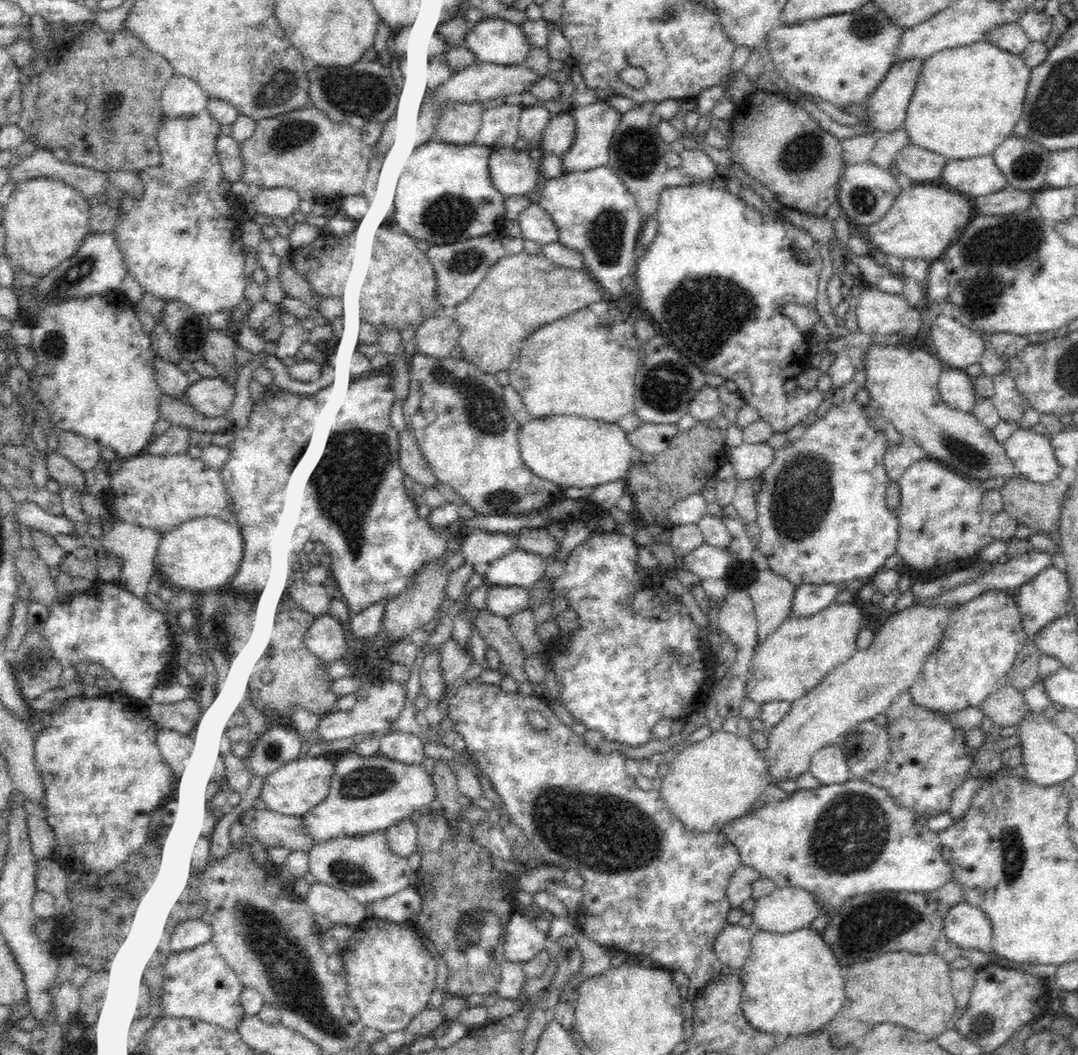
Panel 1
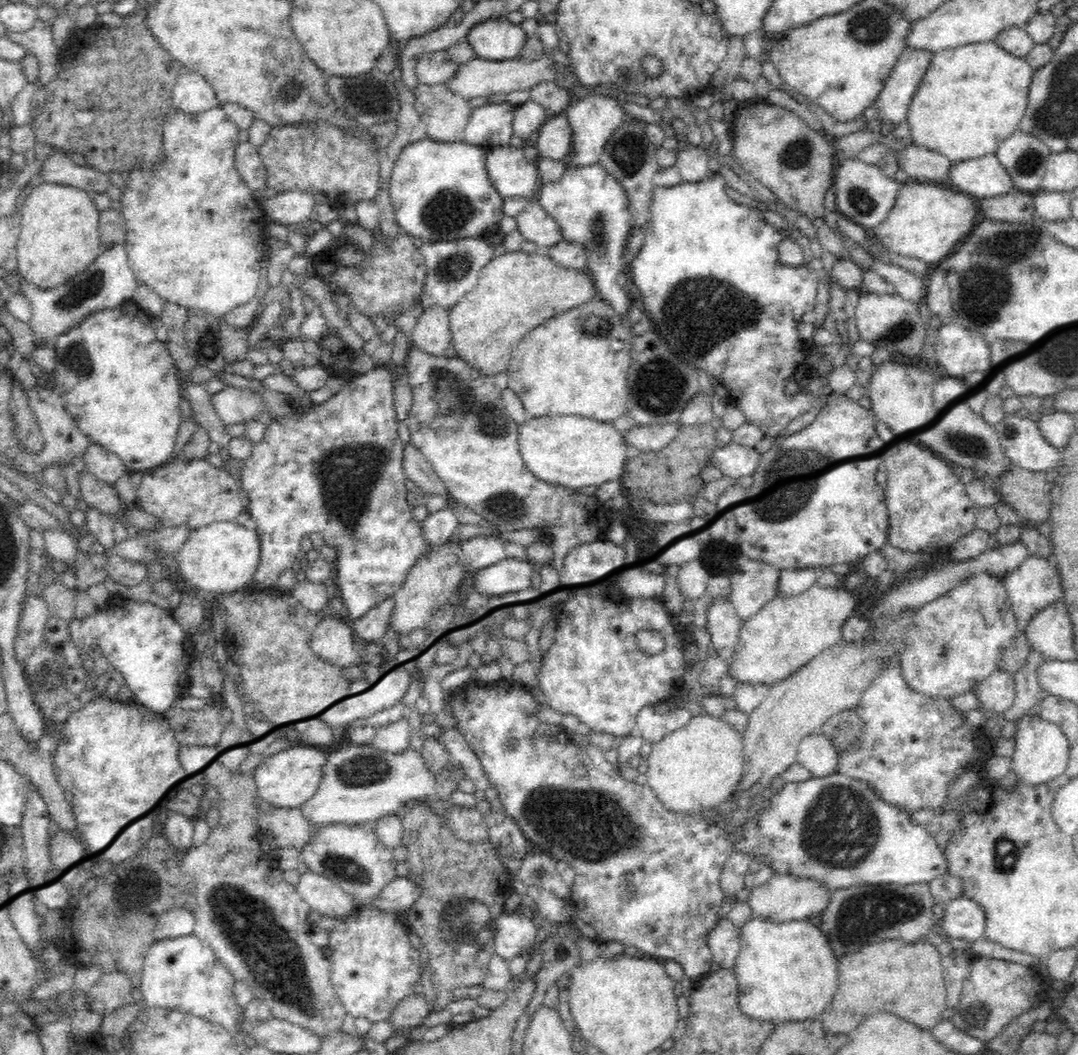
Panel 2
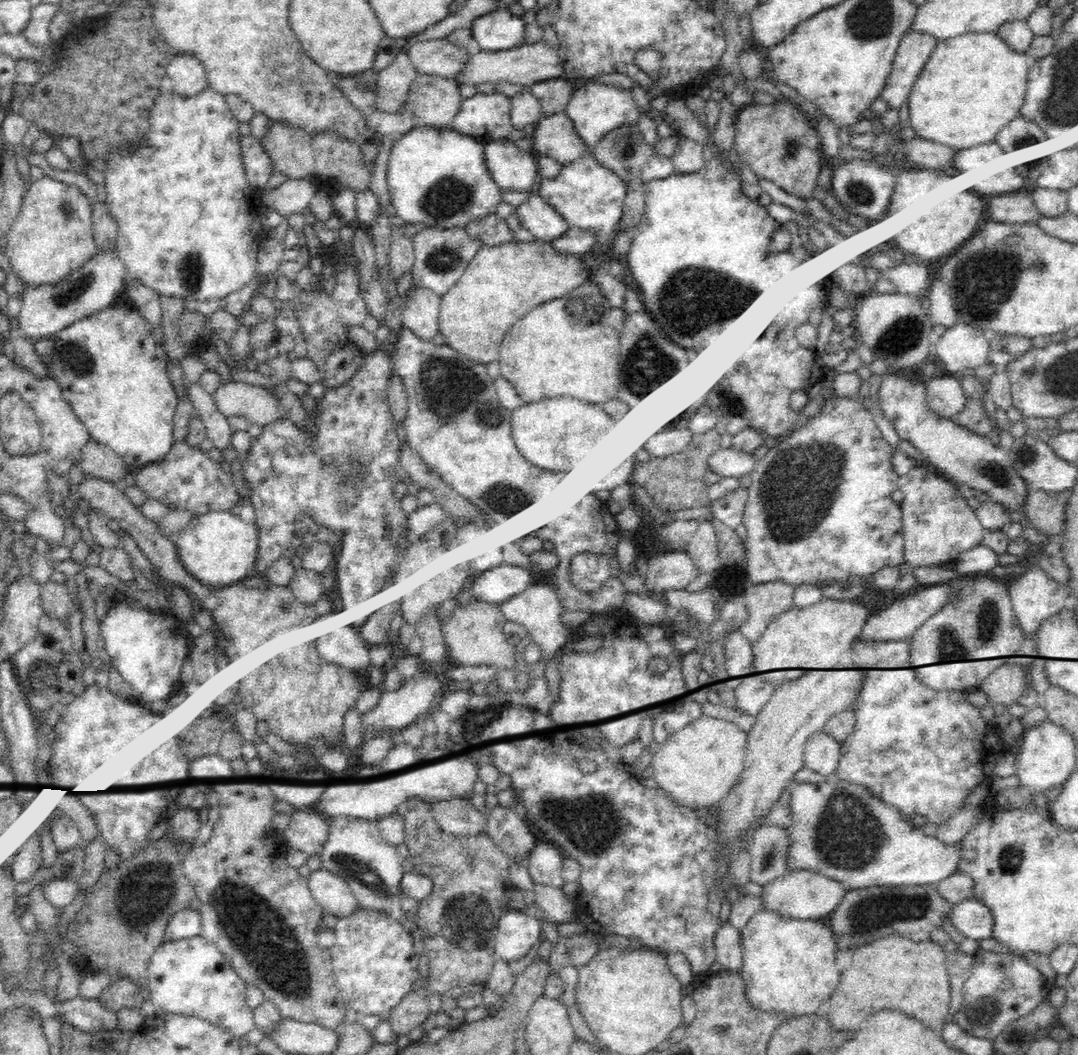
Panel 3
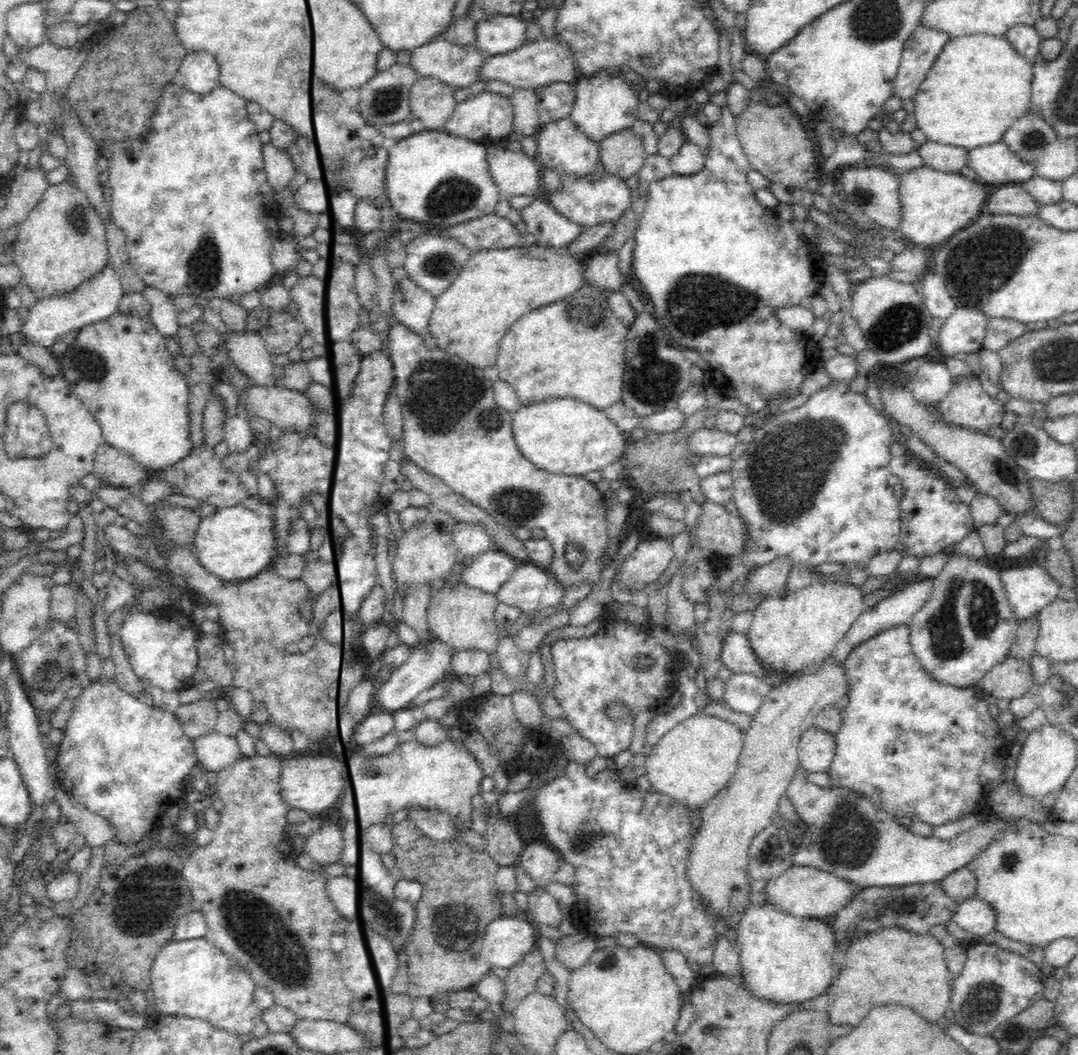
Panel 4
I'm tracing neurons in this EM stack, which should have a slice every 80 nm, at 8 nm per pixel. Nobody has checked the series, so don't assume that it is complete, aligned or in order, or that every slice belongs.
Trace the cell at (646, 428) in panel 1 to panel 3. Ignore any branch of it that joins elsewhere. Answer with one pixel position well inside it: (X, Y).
(670, 442)

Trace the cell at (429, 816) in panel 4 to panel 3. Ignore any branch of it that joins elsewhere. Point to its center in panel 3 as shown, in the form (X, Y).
(455, 816)

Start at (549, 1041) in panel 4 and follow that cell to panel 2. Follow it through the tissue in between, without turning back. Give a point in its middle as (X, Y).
(547, 1047)

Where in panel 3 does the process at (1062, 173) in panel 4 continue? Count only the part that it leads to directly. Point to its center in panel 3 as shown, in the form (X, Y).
(1065, 171)

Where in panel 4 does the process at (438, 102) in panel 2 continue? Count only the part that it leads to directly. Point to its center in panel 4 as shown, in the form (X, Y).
(432, 100)

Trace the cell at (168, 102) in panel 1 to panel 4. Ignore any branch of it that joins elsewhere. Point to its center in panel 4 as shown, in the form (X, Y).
(200, 70)

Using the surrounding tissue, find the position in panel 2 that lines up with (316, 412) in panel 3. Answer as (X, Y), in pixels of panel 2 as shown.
(322, 419)

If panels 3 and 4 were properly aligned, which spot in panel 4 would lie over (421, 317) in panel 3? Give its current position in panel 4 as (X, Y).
(415, 322)

